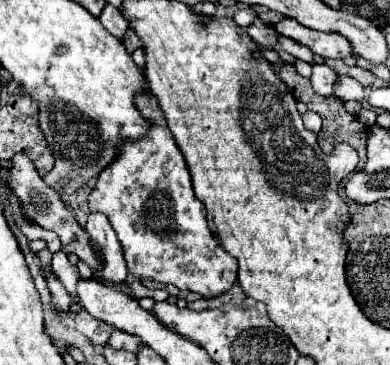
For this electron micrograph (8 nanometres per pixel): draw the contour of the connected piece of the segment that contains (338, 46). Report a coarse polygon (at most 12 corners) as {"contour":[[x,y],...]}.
{"contour":[[291,18],[277,34],[321,58],[345,58],[353,50],[341,34],[309,30]]}

